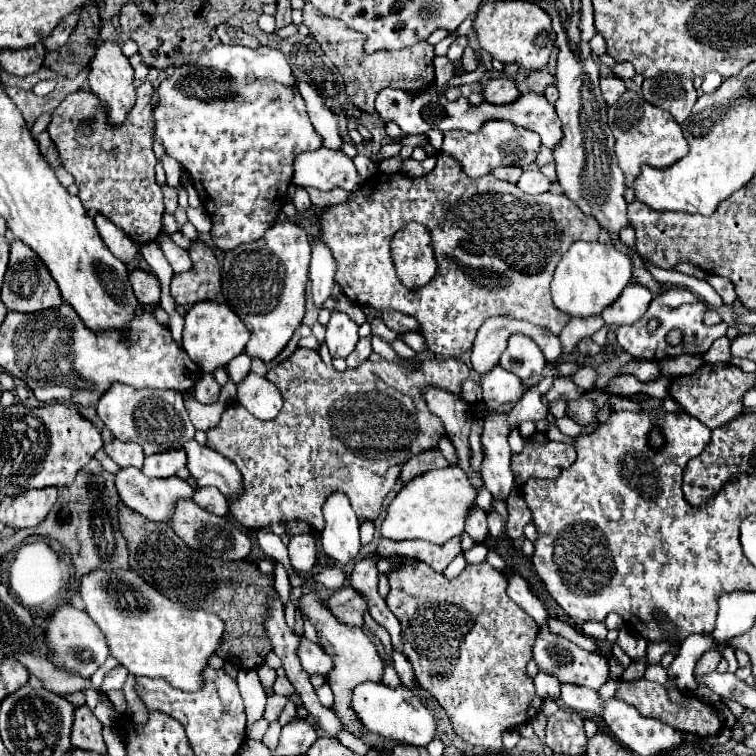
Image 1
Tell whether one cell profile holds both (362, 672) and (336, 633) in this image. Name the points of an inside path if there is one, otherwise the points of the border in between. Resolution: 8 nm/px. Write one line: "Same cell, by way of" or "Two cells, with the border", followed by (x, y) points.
Same cell, by way of (354, 649)

